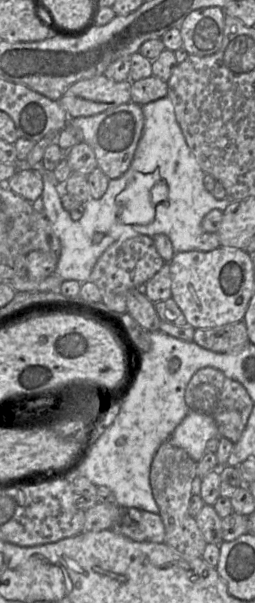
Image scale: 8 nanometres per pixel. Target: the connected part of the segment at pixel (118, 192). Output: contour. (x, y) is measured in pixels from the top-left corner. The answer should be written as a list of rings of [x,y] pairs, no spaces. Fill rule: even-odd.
[[[164,97],[143,105],[142,111],[143,132],[130,167],[121,177],[109,181],[107,191],[100,199],[82,203],[85,210],[78,221],[73,221],[70,213],[63,208],[53,171],[46,170],[42,164],[34,166],[42,174],[43,213],[61,244],[54,273],[64,281],[88,281],[97,260],[109,246],[138,235],[166,235],[175,254],[197,250],[204,216],[214,209],[223,212],[230,204],[227,199],[215,199],[205,189],[205,173],[186,143],[172,101]]]

